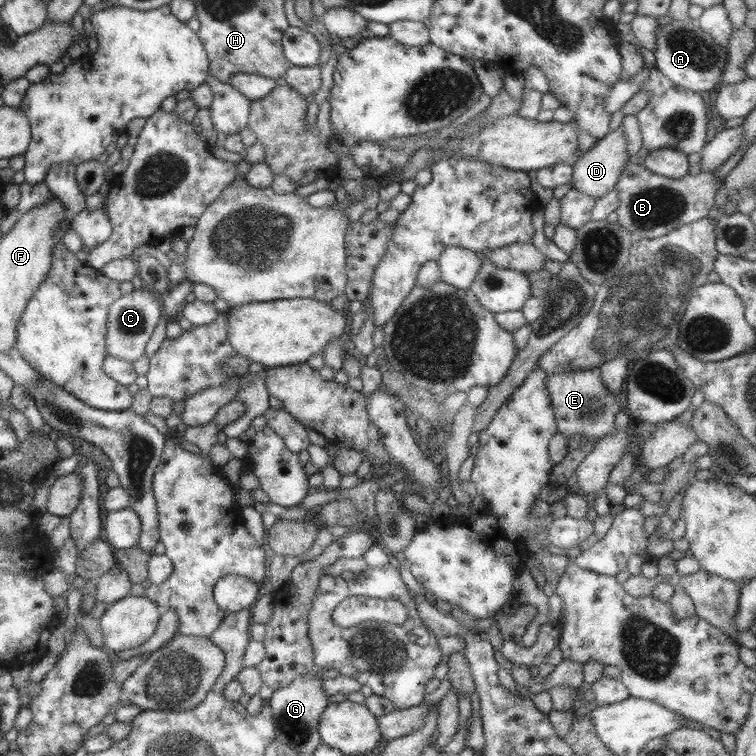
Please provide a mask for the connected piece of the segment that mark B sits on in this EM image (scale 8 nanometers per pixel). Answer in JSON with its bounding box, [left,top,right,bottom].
[614,158,722,240]

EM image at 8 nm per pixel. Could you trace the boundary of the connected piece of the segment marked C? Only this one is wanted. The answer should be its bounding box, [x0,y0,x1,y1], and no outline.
[105,288,161,363]

